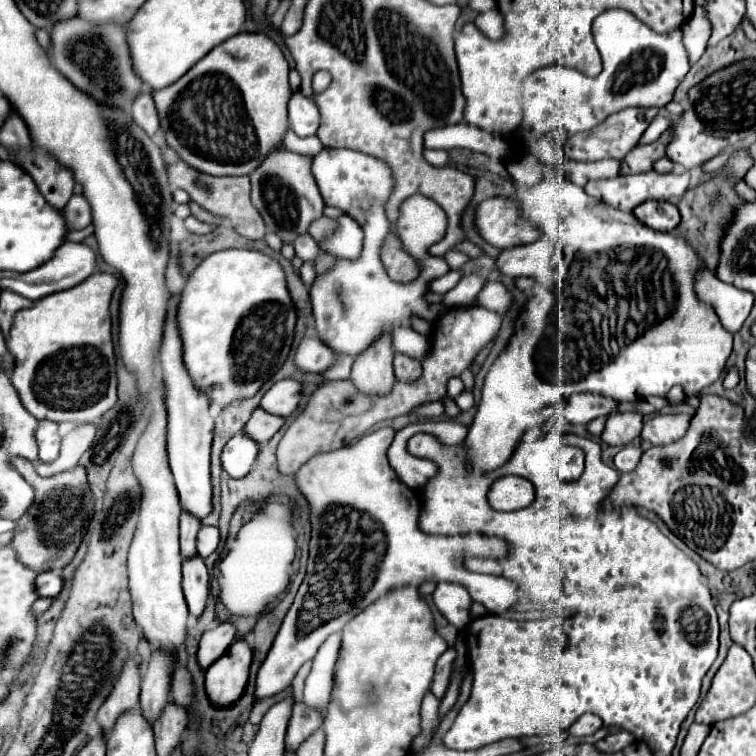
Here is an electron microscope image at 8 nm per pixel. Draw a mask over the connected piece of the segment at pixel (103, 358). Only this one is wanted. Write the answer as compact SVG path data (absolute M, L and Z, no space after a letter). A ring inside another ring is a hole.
M97 272L69 290L35 300L31 308L23 308L13 316L7 336L7 348L15 358L11 384L25 410L37 420L85 424L99 420L115 406L117 376L109 316L115 286L117 278L113 274ZM83 346L95 350L71 350Z

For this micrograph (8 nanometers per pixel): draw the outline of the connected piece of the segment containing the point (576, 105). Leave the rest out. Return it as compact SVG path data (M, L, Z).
M609 8L601 12L593 22L593 38L603 58L603 72L589 78L565 66L545 66L529 74L523 86L523 126L537 134L547 134L555 128L577 134L603 124L607 116L629 106L663 108L671 102L675 88L689 72L681 30L669 36L655 34L627 10Z

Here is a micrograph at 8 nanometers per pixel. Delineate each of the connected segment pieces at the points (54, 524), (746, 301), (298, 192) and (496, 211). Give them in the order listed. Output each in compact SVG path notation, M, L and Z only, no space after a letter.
M13 458L11 466L33 486L35 500L31 508L21 516L21 520L17 520L15 536L9 546L15 550L17 560L27 568L33 568L35 572L65 568L73 560L81 538L87 532L87 524L93 516L95 500L87 486L85 468L75 468L71 472L61 472L51 478L41 478L35 472L33 464L29 464L29 460L25 458Z
M699 266L695 274L695 294L697 298L711 306L715 314L719 316L723 328L731 334L737 334L745 322L745 318L751 312L755 296L751 292L733 288L721 280L713 272L709 272L707 266Z
M281 148L281 152L273 152L273 156L269 156L269 160L265 160L265 164L261 164L261 168L257 168L257 172L251 176L253 206L263 216L267 230L289 244L293 244L297 236L307 234L311 222L323 216L325 204L309 166L311 158Z
M509 198L481 202L475 210L475 226L479 236L499 250L531 244L539 238L539 232L519 218L519 210Z

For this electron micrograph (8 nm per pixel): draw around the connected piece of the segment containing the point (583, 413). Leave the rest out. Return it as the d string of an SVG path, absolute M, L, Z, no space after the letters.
M573 394L563 410L561 416L569 422L569 424L587 424L597 416L605 416L611 414L613 408L617 406L615 400L609 400L605 396L589 396L589 394Z

